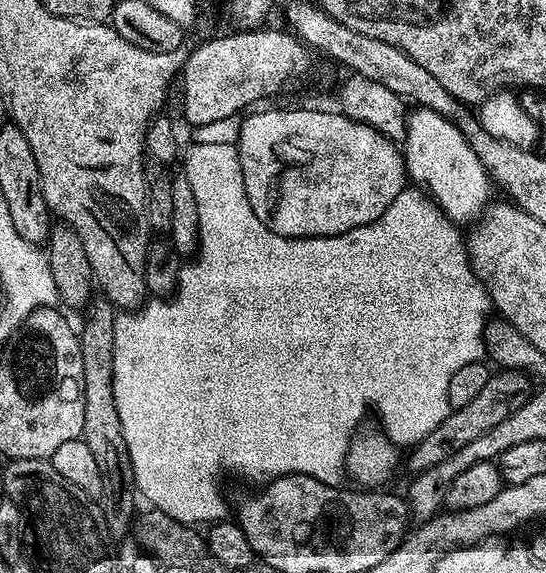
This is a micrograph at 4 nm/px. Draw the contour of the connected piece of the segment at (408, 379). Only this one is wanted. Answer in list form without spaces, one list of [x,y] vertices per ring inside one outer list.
[[[190,143],[188,147],[190,152],[185,156],[183,175],[191,182],[191,190],[195,190],[195,206],[199,206],[197,251],[186,263],[190,264],[178,271],[177,286],[171,298],[146,299],[139,310],[122,311],[114,319],[113,394],[121,433],[127,442],[127,454],[131,454],[138,493],[144,499],[146,496],[152,507],[179,522],[208,526],[226,519],[221,479],[228,472],[245,480],[254,480],[257,486],[291,474],[314,476],[330,486],[340,485],[341,479],[347,476],[345,459],[349,446],[358,435],[357,427],[369,407],[381,415],[380,427],[394,444],[412,446],[427,438],[427,434],[431,434],[431,430],[435,430],[435,426],[439,426],[439,422],[450,414],[447,386],[451,382],[451,374],[455,374],[459,366],[486,359],[485,326],[491,316],[491,305],[487,290],[469,262],[462,229],[448,220],[420,187],[405,187],[395,202],[391,202],[391,206],[387,206],[387,210],[383,210],[383,214],[367,226],[347,230],[338,236],[280,236],[255,218],[255,210],[251,210],[251,202],[243,186],[243,170],[234,145]]]

